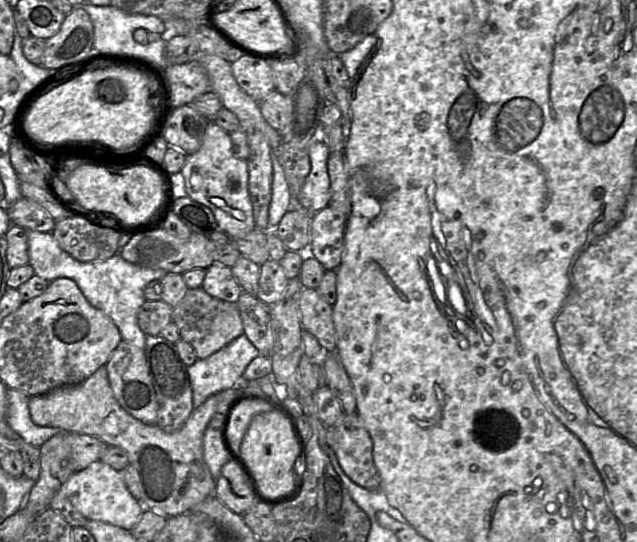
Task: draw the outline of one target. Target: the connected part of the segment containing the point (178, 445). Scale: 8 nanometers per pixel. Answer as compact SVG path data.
M102 366L80 384L31 396L29 412L32 422L38 426L89 435L106 445L124 450L130 466L138 474L142 500L152 511L173 517L188 513L195 505L214 494L216 480L203 457L204 432L215 414L223 414L229 405L248 394L240 383L216 393L194 409L180 429L167 433L156 424L142 423L121 408L110 387L106 367Z

